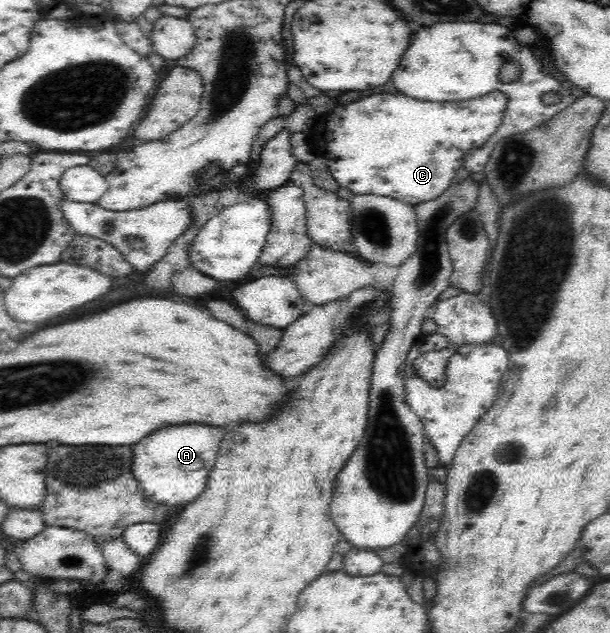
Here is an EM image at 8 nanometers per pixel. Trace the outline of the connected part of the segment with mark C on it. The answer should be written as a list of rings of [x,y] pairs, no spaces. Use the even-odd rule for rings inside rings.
[[[502,92],[490,93],[476,99],[468,101],[448,101],[448,103],[428,103],[428,101],[416,101],[410,97],[404,97],[400,93],[378,93],[378,95],[370,95],[364,97],[360,101],[354,103],[346,103],[340,105],[328,113],[322,113],[317,117],[316,123],[308,131],[308,137],[312,145],[316,148],[318,156],[324,157],[328,164],[330,175],[340,184],[340,187],[347,187],[355,195],[376,195],[382,197],[391,197],[392,199],[403,201],[404,203],[416,204],[436,199],[438,195],[446,191],[452,181],[456,171],[463,167],[463,154],[468,153],[471,149],[479,148],[484,145],[491,135],[498,129],[502,123],[507,107],[506,96]]]

